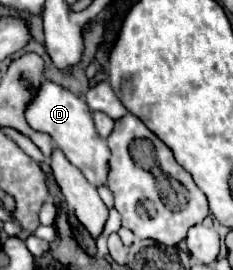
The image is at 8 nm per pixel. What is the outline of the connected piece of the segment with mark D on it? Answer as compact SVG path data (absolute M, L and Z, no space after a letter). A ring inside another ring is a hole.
M45 80L37 92L37 98L27 106L25 118L33 130L47 132L57 144L57 148L63 150L67 160L73 166L77 166L93 186L107 184L107 168L109 168L111 152L107 148L107 142L101 140L101 136L97 134L91 118L91 110L81 96L61 88L59 84Z

